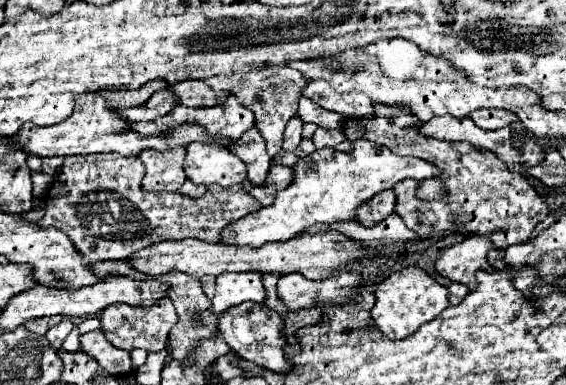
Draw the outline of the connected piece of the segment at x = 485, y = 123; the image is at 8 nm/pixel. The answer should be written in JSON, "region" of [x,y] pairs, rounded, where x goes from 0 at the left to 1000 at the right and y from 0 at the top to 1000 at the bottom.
{"region":[[[839,286],[839,296],[829,296],[829,306],[853,338],[882,338],[906,317],[910,296],[896,286]]]}

